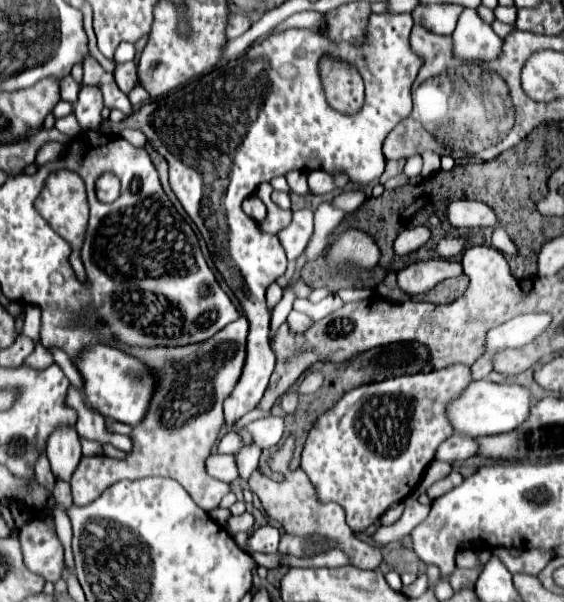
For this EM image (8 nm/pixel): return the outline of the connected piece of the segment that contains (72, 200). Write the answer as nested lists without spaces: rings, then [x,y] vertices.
[[[72,171],[52,173],[48,177],[48,183],[46,183],[42,195],[36,201],[36,209],[72,245],[72,255],[70,255],[72,269],[74,269],[74,273],[78,275],[80,281],[86,281],[86,277],[84,277],[86,275],[84,273],[84,265],[80,261],[80,245],[82,245],[84,231],[86,231],[86,225],[88,225],[88,203],[86,203],[86,191],[84,191],[82,179],[76,173],[72,173]]]

